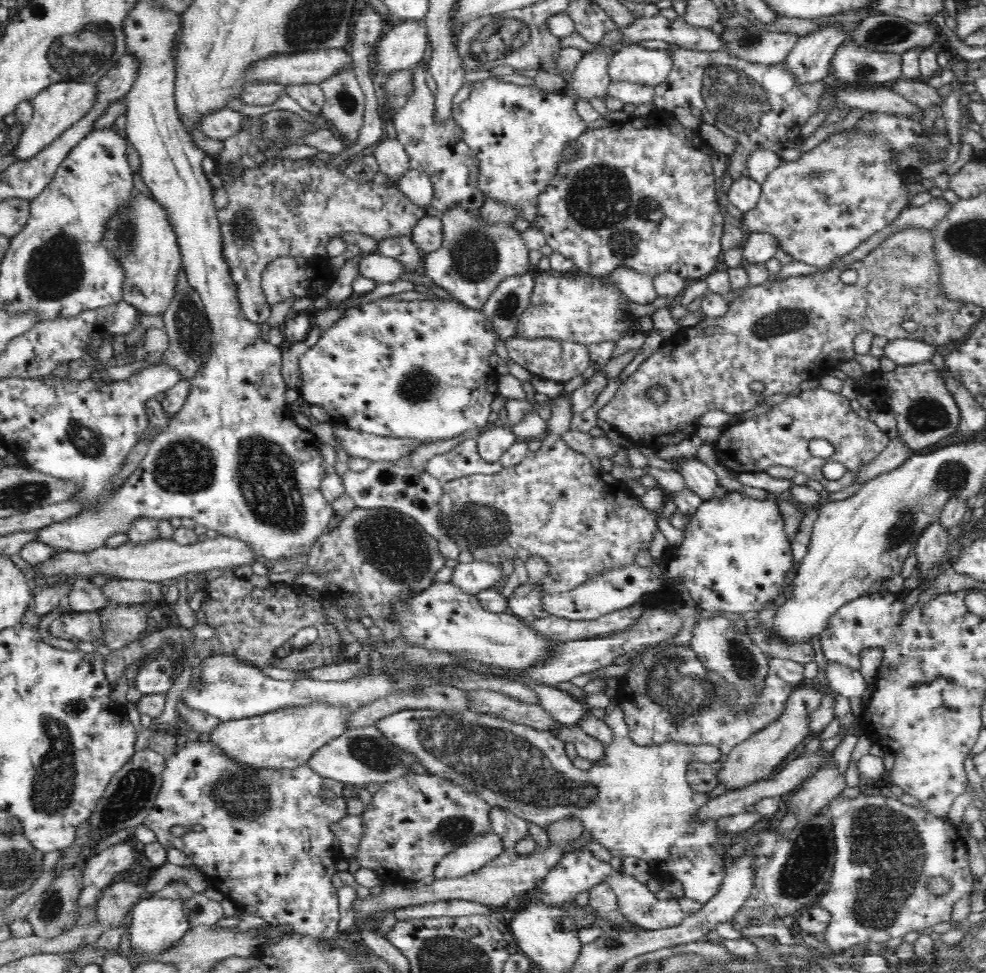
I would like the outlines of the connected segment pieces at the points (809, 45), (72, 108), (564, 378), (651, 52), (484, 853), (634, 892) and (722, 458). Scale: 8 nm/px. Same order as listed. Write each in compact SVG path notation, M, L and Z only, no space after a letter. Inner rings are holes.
M832 24L799 36L785 60L786 65L800 82L824 81L829 74L828 64L848 39L846 34L848 31L844 27Z
M55 82L41 90L32 99L33 113L26 133L14 148L19 160L23 161L36 156L41 150L44 150L44 147L65 134L66 130L73 128L86 114L90 114L96 100L98 100L98 84L92 82Z
M514 337L506 344L506 347L512 361L522 366L532 376L555 381L559 384L565 384L578 376L582 377L584 371L589 368L588 348L576 343L550 341L548 339L528 341Z
M623 44L610 62L610 80L657 87L670 76L672 64L668 50Z
M492 832L490 835L483 835L456 850L453 854L448 854L434 868L434 881L451 880L454 878L464 878L468 874L475 873L476 870L498 858L504 852L502 838Z
M624 871L610 872L604 883L615 893L618 900L620 912L630 922L646 930L662 930L678 926L684 920L684 911L679 899L670 896L667 900L658 900L655 894L648 891L647 884L638 882L634 876L626 874Z
M819 386L816 390L806 390L799 396L790 395L786 402L772 407L768 412L754 418L748 418L735 425L726 426L723 436L716 445L717 460L720 465L730 473L762 472L774 465L786 466L796 469L797 472L808 475L810 480L820 482L825 490L831 494L838 492L852 484L856 478L856 470L862 464L872 462L872 459L879 455L890 442L889 438L868 419L859 418L856 414L856 406L842 396L832 393ZM824 438L835 448L835 453L828 458L821 458L810 453L808 444L810 440Z

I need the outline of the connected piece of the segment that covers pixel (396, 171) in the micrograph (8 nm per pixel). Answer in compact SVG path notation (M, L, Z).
M384 138L376 142L373 155L379 164L379 170L388 175L389 182L396 183L409 168L409 156L405 146L398 138Z

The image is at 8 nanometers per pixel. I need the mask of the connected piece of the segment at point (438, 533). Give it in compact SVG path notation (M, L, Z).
M395 461L372 462L364 471L344 472L343 494L354 501L356 508L392 509L413 518L424 530L437 540L445 538L438 520L438 501L441 498L441 483L426 471L418 471Z

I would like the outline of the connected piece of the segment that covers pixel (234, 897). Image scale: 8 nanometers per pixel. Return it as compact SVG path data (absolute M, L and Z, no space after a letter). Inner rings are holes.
M193 737L188 740L186 746L181 751L167 756L165 767L162 771L162 778L163 781L159 793L156 795L154 806L152 806L152 810L148 812L148 816L146 816L143 822L144 827L147 827L156 834L157 841L163 846L172 846L188 856L190 861L193 862L193 866L197 867L204 874L209 885L216 891L223 893L227 899L232 900L238 906L238 909L248 914L254 914L254 916L260 916L260 918L264 918L266 922L272 925L289 924L292 931L326 939L327 942L332 940L332 938L336 938L339 933L338 928L341 916L336 889L334 889L330 880L334 873L337 872L334 865L338 861L345 859L340 854L338 843L332 833L332 829L330 829L330 825L348 815L346 812L346 801L342 796L344 783L316 774L305 763L292 770L250 770L245 768L245 766L234 764L228 756L224 756L211 742L199 743ZM326 790L332 792L331 799L326 797ZM175 825L190 826L194 830L188 832L182 838L175 838L170 834L170 829Z

